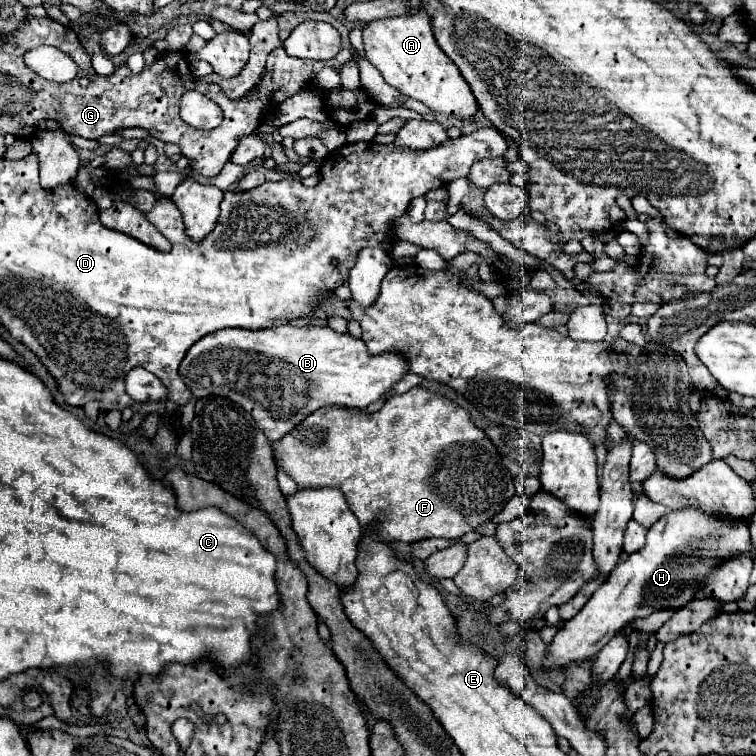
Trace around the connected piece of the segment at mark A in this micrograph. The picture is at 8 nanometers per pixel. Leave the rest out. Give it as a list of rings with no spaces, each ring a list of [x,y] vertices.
[[[418,10],[414,16],[374,20],[364,26],[362,34],[368,60],[380,70],[390,86],[414,100],[420,100],[434,112],[442,112],[458,120],[474,118],[474,114],[478,112],[476,98],[456,64],[436,44],[430,18],[428,14],[424,14],[424,10]]]

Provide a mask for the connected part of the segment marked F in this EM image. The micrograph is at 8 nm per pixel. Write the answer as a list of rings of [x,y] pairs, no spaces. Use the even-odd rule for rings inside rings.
[[[424,388],[390,396],[374,414],[340,406],[320,408],[304,418],[296,430],[280,438],[280,442],[274,442],[272,450],[274,460],[278,460],[280,468],[298,484],[298,490],[340,488],[364,532],[386,544],[412,544],[432,536],[448,540],[460,538],[488,522],[516,494],[512,474],[500,464],[494,444],[470,420],[468,412]],[[372,522],[378,522],[380,528],[372,530]]]

